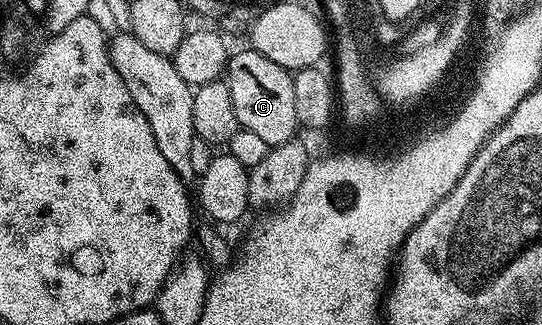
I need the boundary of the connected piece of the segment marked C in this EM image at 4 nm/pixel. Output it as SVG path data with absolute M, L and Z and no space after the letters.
M244 48L228 57L225 81L229 96L233 96L233 112L237 112L242 129L254 132L258 138L265 140L269 148L285 144L296 137L295 80L285 68L273 64L273 60L261 56L255 50Z

